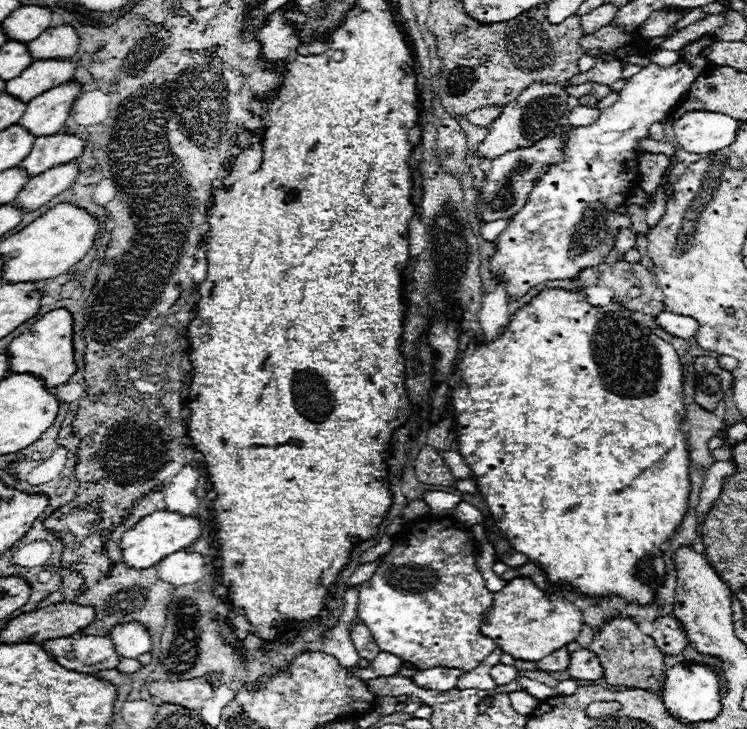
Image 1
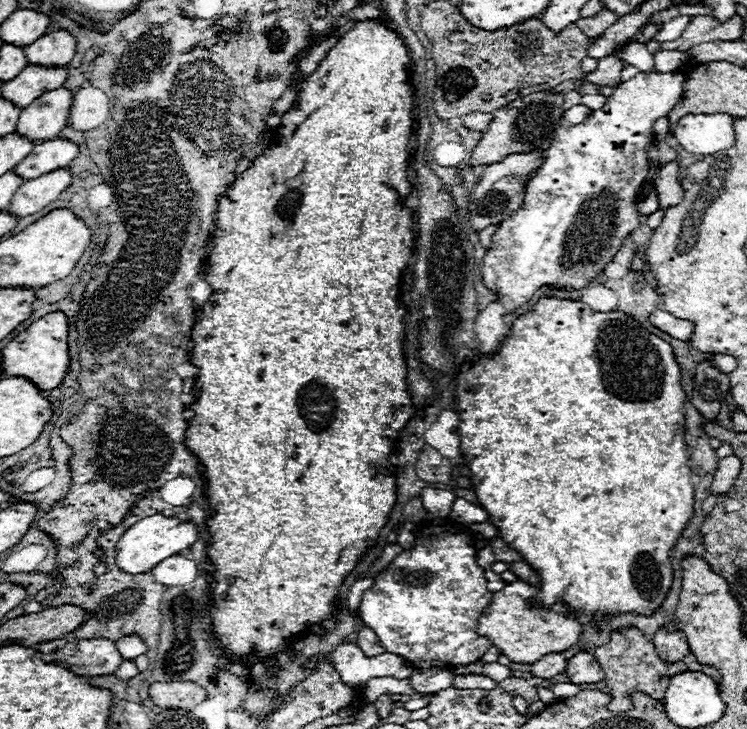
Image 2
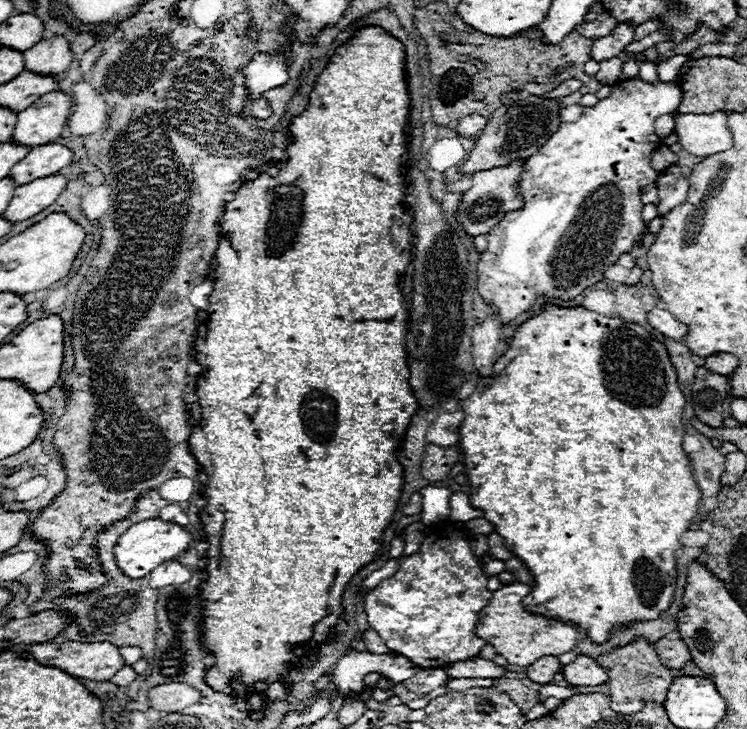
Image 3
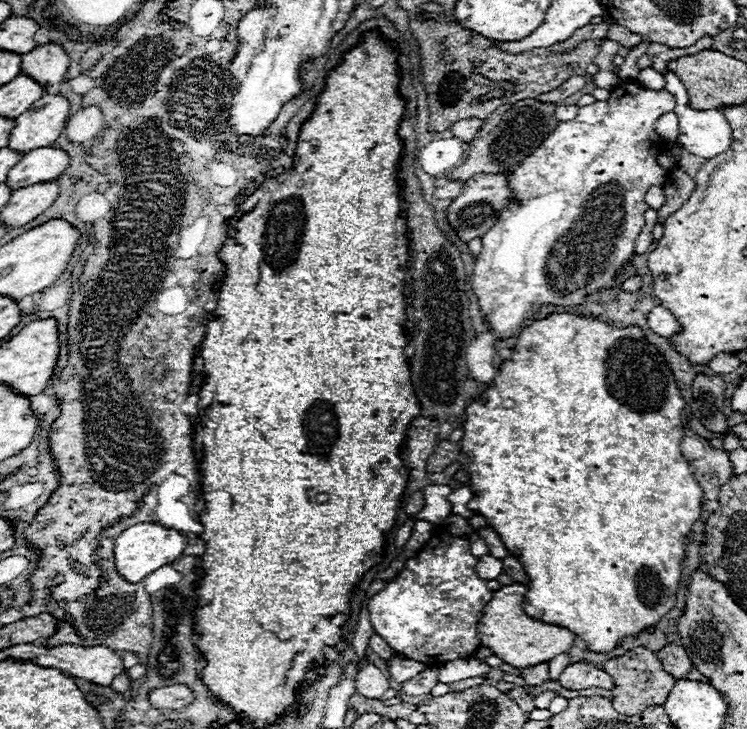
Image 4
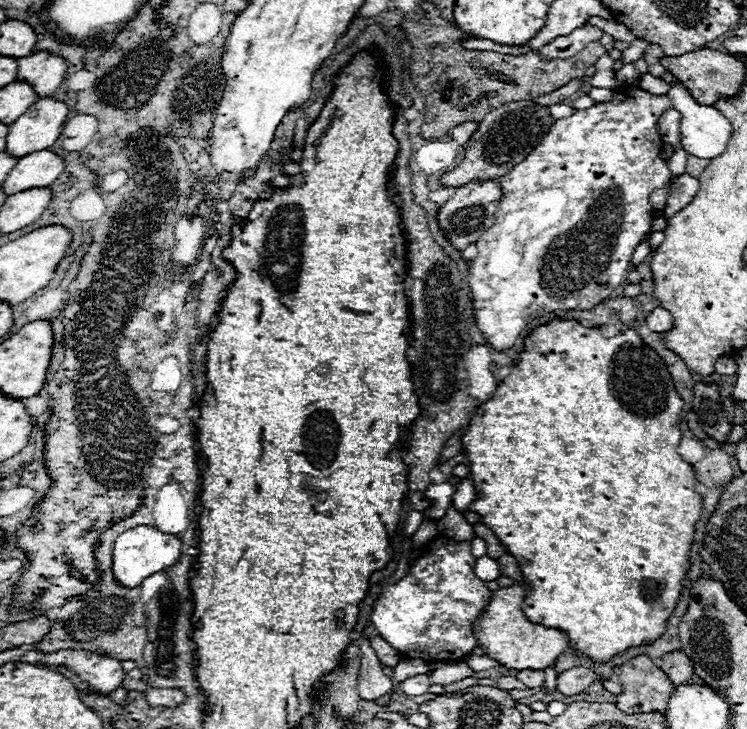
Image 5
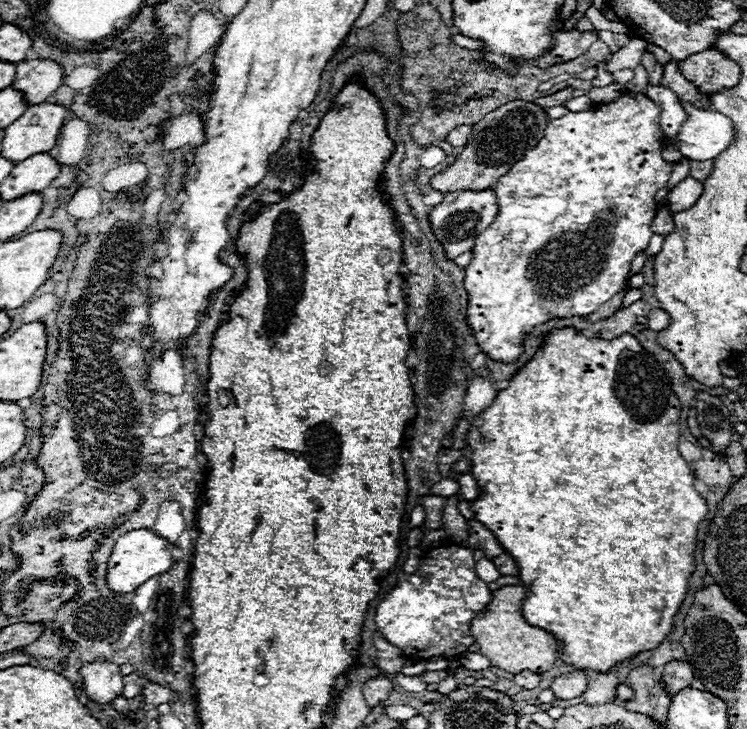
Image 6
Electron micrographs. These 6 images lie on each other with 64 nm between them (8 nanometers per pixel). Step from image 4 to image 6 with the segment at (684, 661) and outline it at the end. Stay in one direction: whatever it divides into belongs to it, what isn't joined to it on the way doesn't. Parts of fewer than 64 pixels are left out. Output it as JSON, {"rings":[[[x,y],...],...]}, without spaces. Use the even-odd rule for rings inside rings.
{"rings":[[[670,662],[664,666],[664,684],[666,684],[666,692],[668,694],[678,694],[680,690],[688,688],[690,682],[692,682],[692,668],[690,664],[684,664],[684,662]]]}

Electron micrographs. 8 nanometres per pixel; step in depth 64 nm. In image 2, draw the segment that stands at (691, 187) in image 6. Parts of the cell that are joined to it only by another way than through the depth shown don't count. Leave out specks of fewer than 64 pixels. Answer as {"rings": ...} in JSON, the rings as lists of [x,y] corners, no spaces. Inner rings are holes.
{"rings":[[[670,162],[664,168],[660,168],[660,172],[654,178],[654,188],[656,188],[662,210],[682,202],[684,188],[678,180],[678,164],[676,162]]]}

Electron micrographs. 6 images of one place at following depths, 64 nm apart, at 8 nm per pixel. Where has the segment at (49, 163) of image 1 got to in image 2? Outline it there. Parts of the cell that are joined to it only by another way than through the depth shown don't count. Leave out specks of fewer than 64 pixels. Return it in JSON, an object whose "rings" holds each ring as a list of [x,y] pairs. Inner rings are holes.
{"rings":[[[54,138],[48,142],[38,142],[30,156],[26,156],[26,160],[22,160],[22,164],[16,164],[12,168],[14,174],[18,174],[24,182],[38,178],[42,174],[54,172],[58,168],[66,168],[74,158],[78,156],[78,146],[62,140],[62,138]]]}

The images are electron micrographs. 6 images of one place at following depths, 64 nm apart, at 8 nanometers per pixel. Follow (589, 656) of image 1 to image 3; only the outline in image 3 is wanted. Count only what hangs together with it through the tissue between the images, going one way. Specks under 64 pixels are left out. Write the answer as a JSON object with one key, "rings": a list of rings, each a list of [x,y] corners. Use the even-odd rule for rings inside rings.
{"rings":[[[576,656],[574,662],[562,668],[562,676],[570,686],[600,686],[608,682],[608,674],[598,662],[588,660],[588,656]]]}

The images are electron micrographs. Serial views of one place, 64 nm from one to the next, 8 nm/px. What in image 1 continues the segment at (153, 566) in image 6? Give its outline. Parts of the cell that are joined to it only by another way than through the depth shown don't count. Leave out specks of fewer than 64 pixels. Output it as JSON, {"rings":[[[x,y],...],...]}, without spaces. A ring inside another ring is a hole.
{"rings":[[[158,510],[146,518],[142,518],[138,524],[134,524],[130,530],[122,534],[120,550],[122,550],[122,562],[128,568],[144,570],[154,564],[158,564],[162,558],[166,558],[172,552],[190,548],[200,536],[200,522],[192,516],[182,516],[178,512]]]}

